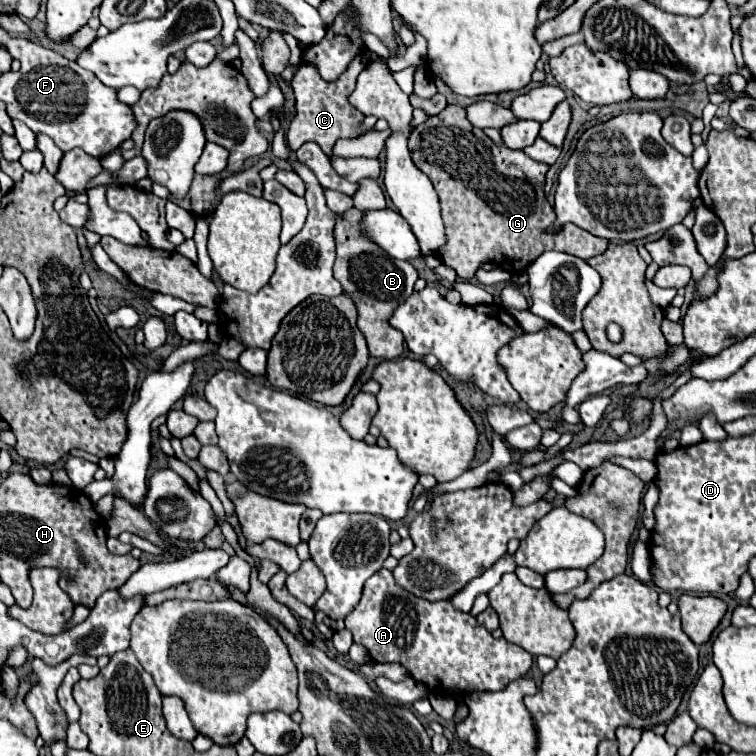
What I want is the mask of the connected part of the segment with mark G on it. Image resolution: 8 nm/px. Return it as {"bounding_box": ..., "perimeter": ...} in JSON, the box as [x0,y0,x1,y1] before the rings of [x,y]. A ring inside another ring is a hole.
{"bounding_box":[408,106,606,278],"perimeter":[[[446,106],[440,114],[416,126],[408,146],[412,160],[432,180],[440,196],[446,244],[438,248],[438,258],[454,268],[460,278],[472,278],[482,262],[492,262],[510,274],[522,274],[546,250],[562,250],[584,260],[606,250],[606,238],[598,238],[574,224],[564,224],[560,238],[548,234],[546,230],[556,220],[554,208],[544,196],[548,166],[534,162],[522,150],[494,144],[468,122],[462,106]]]}

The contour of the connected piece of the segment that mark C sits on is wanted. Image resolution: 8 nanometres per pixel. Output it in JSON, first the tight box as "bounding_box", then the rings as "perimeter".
{"bounding_box":[286,54,370,156],"perimeter":[[[364,54],[364,58],[356,58],[350,70],[346,70],[346,74],[342,74],[336,82],[324,82],[320,74],[312,70],[312,66],[300,64],[300,70],[292,78],[292,90],[296,96],[296,118],[290,122],[286,134],[290,150],[298,150],[304,142],[316,142],[328,156],[332,156],[332,146],[338,138],[360,136],[358,122],[364,118],[364,114],[348,102],[348,94],[352,94],[352,90],[355,89],[358,74],[366,68],[368,60],[370,54]]]}

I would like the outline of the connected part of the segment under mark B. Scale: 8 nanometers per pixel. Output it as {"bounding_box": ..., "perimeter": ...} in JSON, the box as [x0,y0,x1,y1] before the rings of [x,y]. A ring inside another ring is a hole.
{"bounding_box":[334,208,418,360],"perimeter":[[[356,208],[338,214],[336,218],[336,264],[334,264],[334,278],[342,284],[342,290],[354,300],[358,310],[358,328],[368,342],[370,356],[382,360],[396,360],[402,356],[404,338],[400,330],[390,326],[392,312],[406,302],[406,298],[414,292],[414,282],[418,280],[418,272],[410,262],[396,260],[378,246],[372,246],[366,238],[360,238],[360,230],[356,230],[356,222],[360,222],[360,212]]]}

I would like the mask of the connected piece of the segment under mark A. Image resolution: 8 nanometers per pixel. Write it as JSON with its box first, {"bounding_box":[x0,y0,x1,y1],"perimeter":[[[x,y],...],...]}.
{"bounding_box":[346,568,534,694],"perimeter":[[[382,568],[372,574],[364,584],[364,594],[360,604],[346,616],[346,628],[352,632],[356,644],[362,644],[372,660],[376,662],[396,662],[408,670],[408,674],[422,682],[434,694],[470,694],[470,692],[498,692],[510,682],[526,676],[534,658],[520,646],[508,642],[506,638],[494,638],[484,626],[480,626],[470,614],[456,610],[448,600],[428,602],[418,598],[400,586],[396,586],[392,572]]]}

